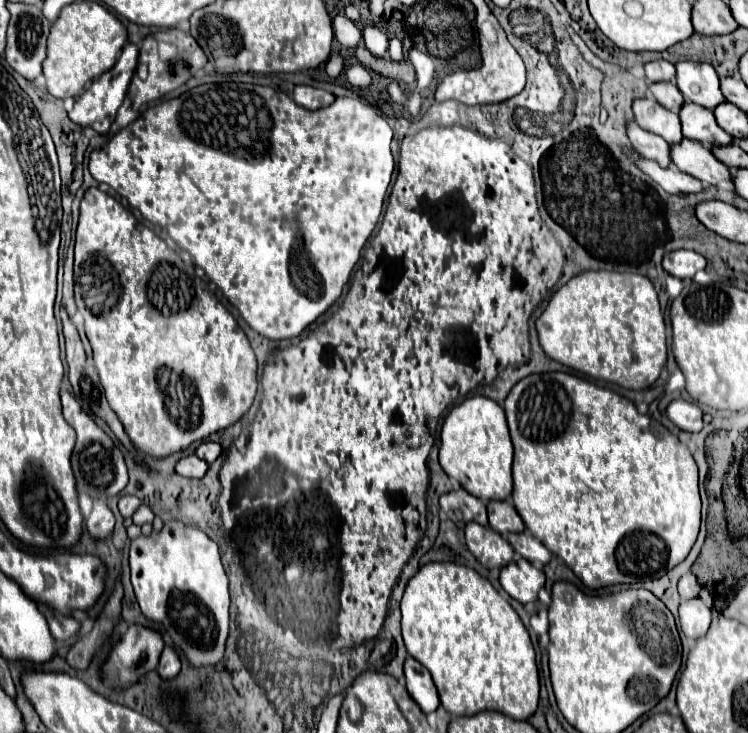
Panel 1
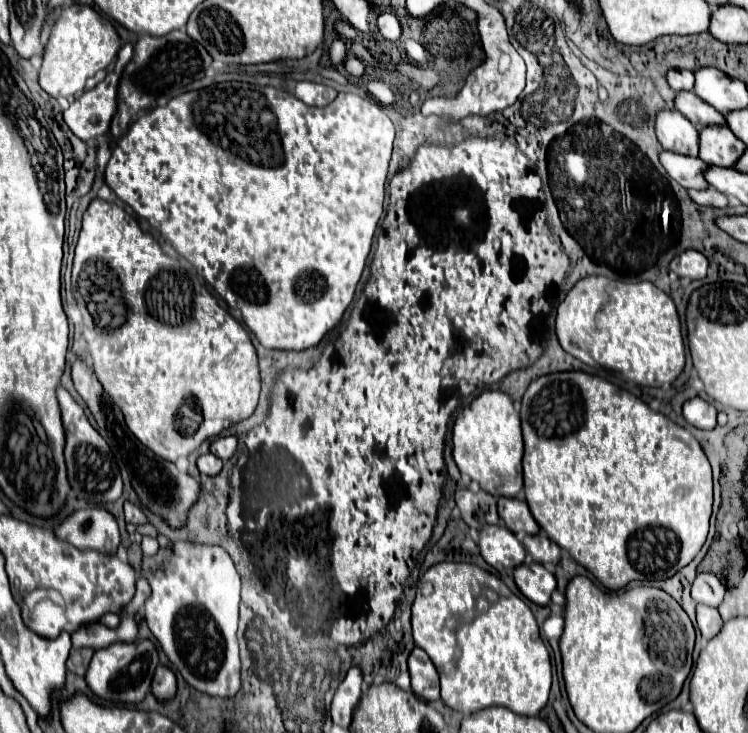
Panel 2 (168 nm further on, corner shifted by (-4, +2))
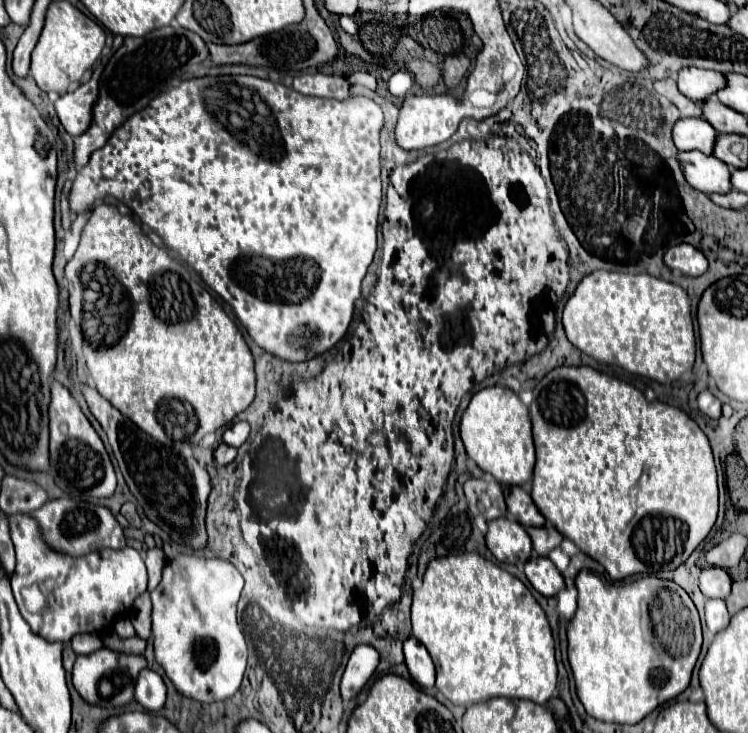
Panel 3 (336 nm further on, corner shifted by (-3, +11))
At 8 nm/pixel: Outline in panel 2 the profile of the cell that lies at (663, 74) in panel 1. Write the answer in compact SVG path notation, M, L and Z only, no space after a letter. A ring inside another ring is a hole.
M669 70L665 78L667 78L669 86L671 86L675 92L677 92L677 90L693 90L695 78L693 78L693 72L689 72L689 70Z

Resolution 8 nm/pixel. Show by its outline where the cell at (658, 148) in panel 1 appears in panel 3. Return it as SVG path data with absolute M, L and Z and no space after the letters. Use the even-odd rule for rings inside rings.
M684 151L678 155L678 161L684 171L686 181L694 189L706 195L732 191L730 167L724 161L716 157L706 157L700 151Z

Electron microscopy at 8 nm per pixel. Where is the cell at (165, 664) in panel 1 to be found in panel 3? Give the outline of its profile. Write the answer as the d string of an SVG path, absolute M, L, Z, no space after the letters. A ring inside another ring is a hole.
M142 669L140 677L136 679L134 699L150 713L160 711L166 701L166 687L162 677L150 669Z

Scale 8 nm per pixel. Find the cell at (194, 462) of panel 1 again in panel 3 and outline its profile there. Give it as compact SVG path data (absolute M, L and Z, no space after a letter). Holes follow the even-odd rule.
M222 443L222 445L216 449L216 453L214 453L214 461L216 461L218 465L228 465L228 463L232 463L232 461L236 459L236 455L238 455L238 449L236 449L236 447L230 447L230 445Z

